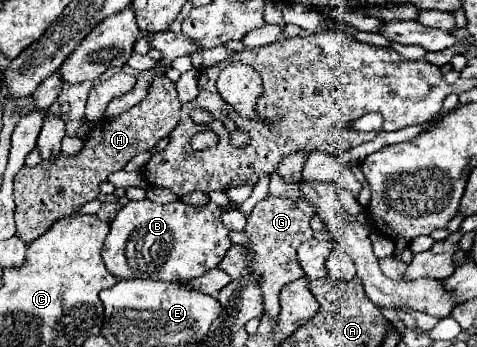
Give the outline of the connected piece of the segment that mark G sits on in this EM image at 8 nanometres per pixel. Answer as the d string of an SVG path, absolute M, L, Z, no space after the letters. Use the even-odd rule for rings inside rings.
M268 194L264 200L260 200L252 214L248 216L248 224L244 232L250 238L252 248L244 250L242 246L232 246L226 254L226 258L220 262L220 270L228 272L232 280L242 278L246 274L256 274L260 276L260 288L264 296L264 310L270 316L278 316L280 312L280 290L292 280L298 280L304 276L298 260L296 260L296 250L302 242L312 238L310 230L310 218L314 216L314 210L310 204L286 196L272 196Z

